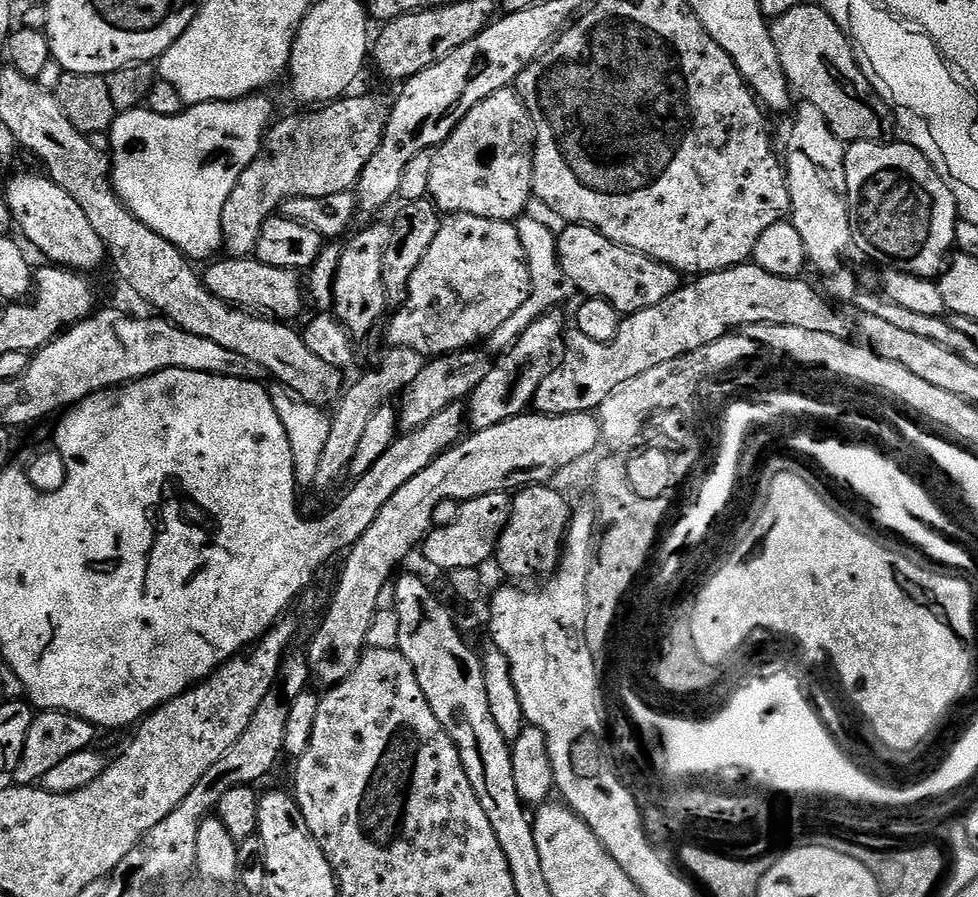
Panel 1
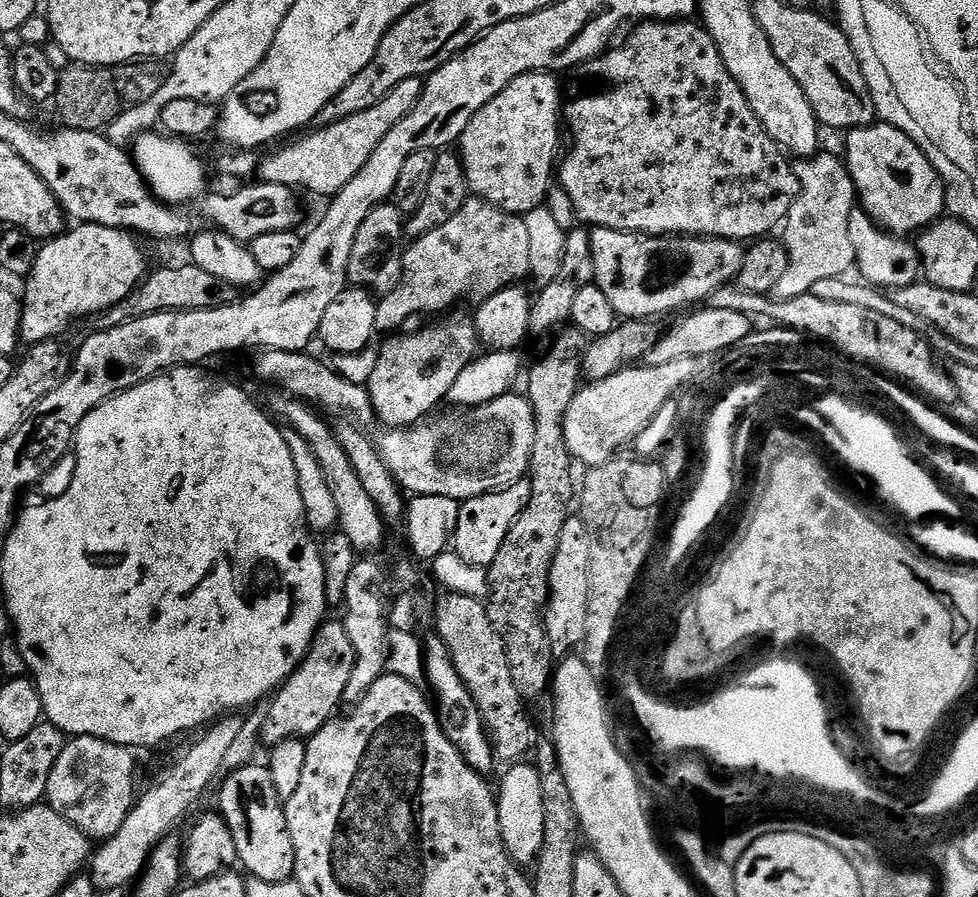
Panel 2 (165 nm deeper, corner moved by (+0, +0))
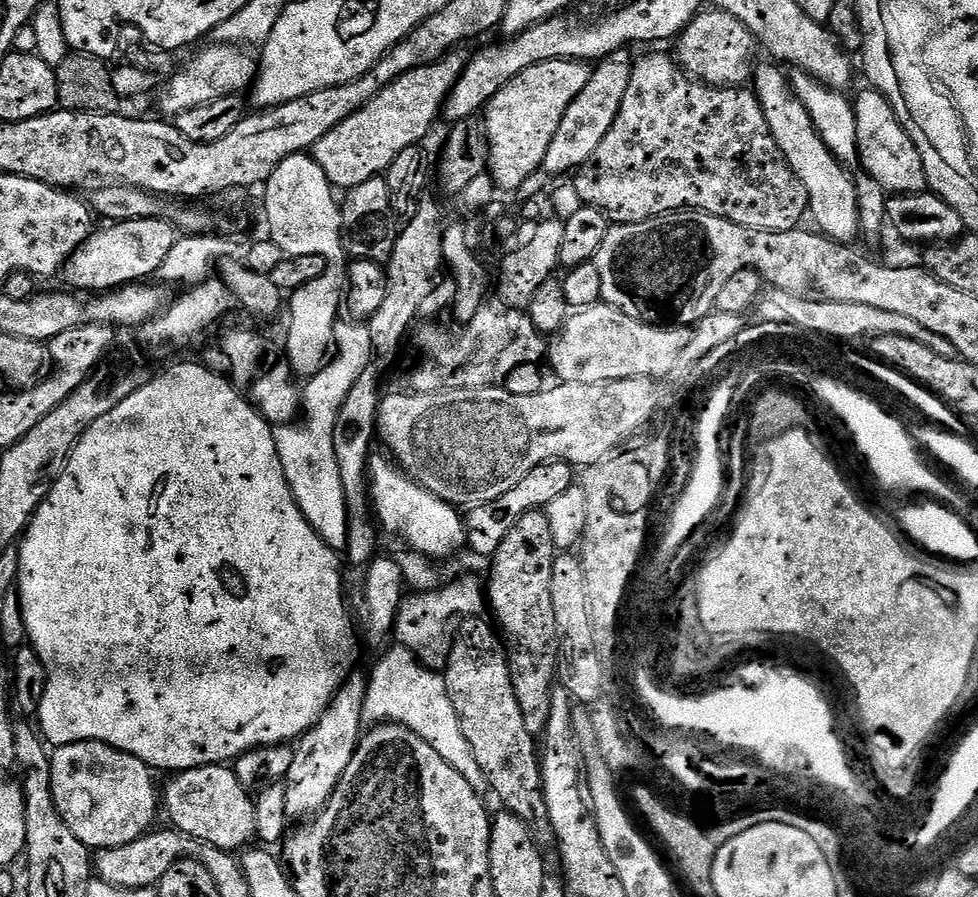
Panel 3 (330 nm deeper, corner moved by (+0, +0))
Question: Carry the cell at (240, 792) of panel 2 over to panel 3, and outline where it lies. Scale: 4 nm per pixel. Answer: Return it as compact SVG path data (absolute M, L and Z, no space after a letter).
M207 764L177 772L162 788L162 806L168 810L171 827L190 838L235 853L257 839L256 802L253 793L238 782L235 771L222 764Z

